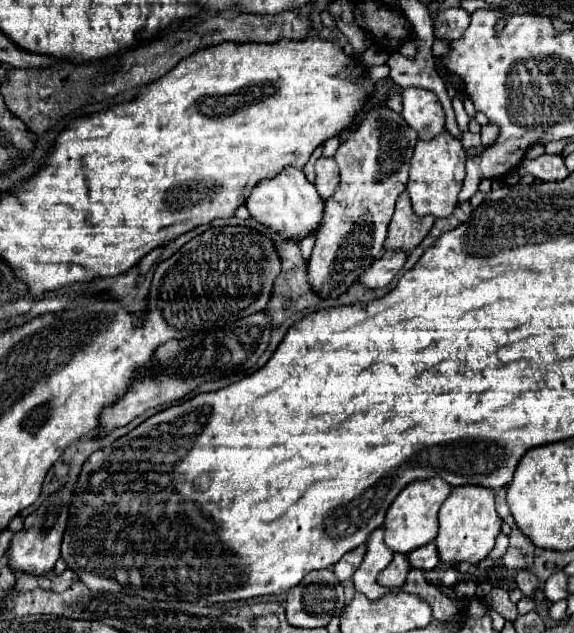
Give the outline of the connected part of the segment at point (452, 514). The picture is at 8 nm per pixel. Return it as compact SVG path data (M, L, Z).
M453 487L451 495L439 509L439 535L435 539L441 561L453 565L457 561L479 563L489 555L495 545L495 537L501 533L501 517L495 511L495 491L487 487Z

